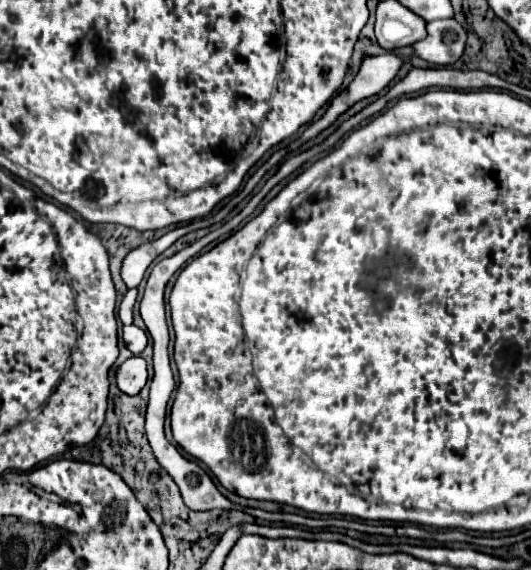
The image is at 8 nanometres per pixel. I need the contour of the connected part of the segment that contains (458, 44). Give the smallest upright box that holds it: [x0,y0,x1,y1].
[414,18,468,66]

